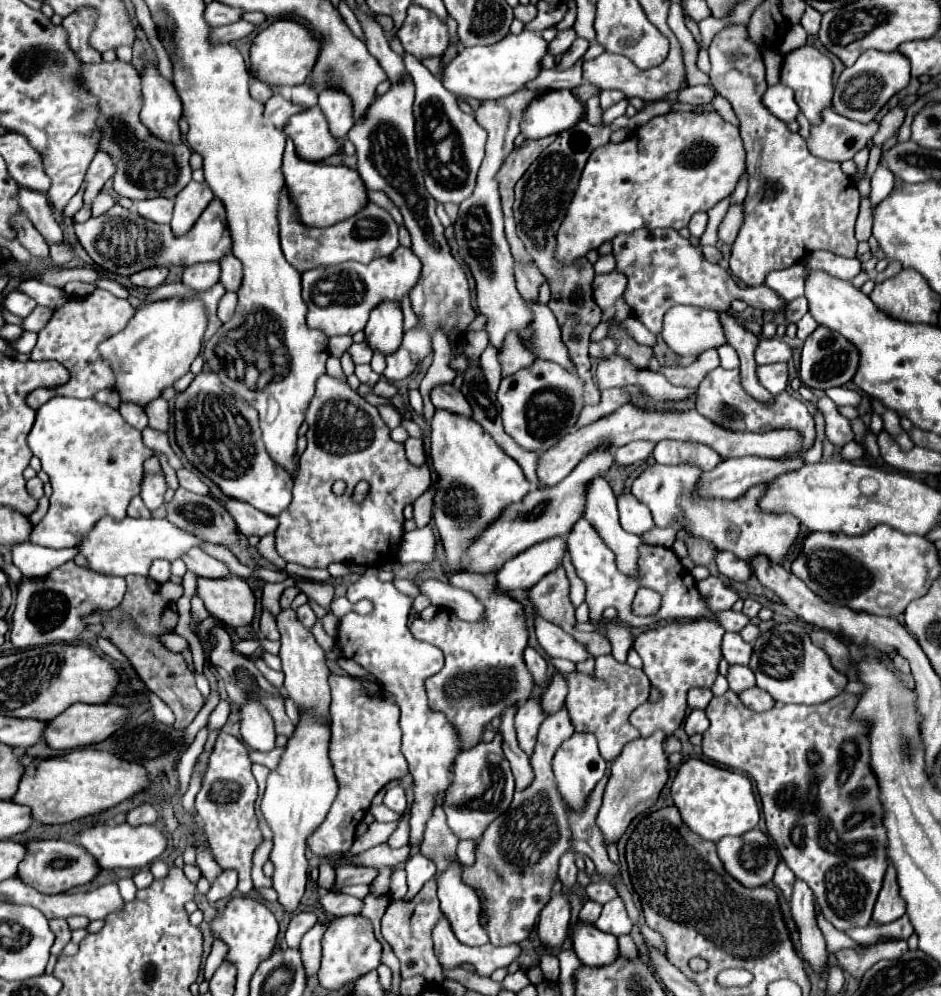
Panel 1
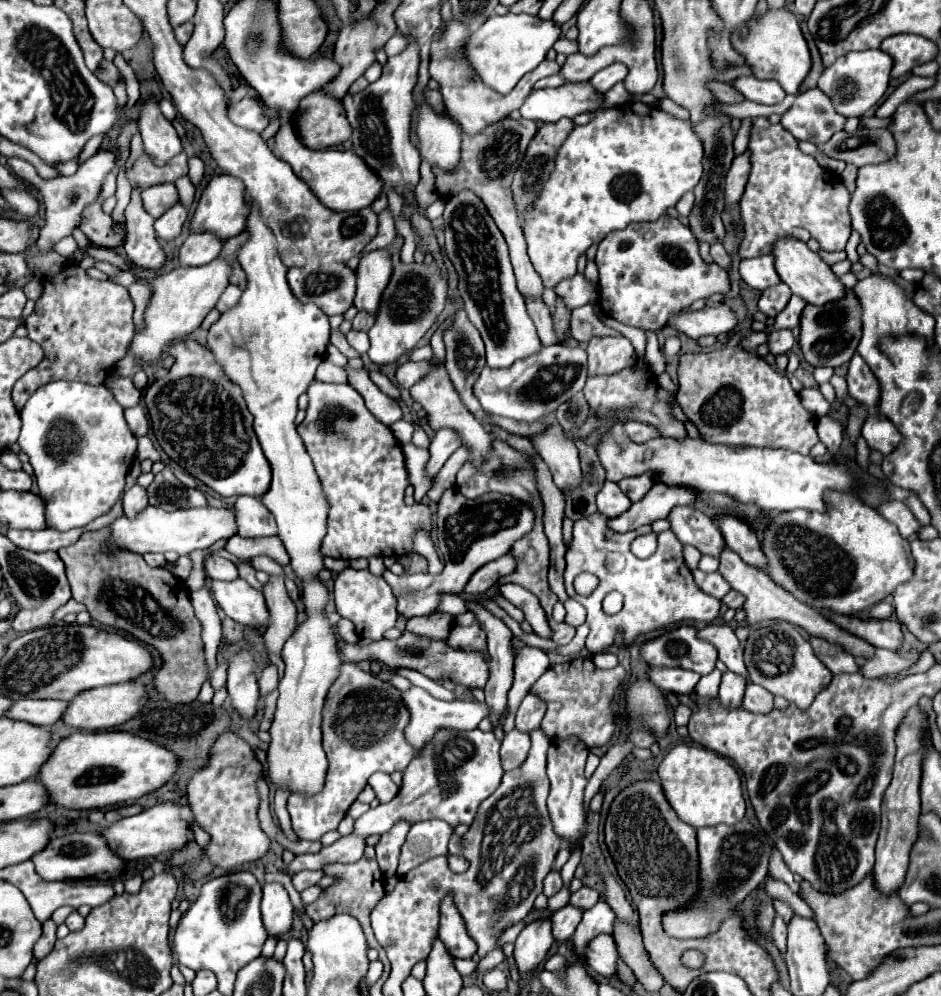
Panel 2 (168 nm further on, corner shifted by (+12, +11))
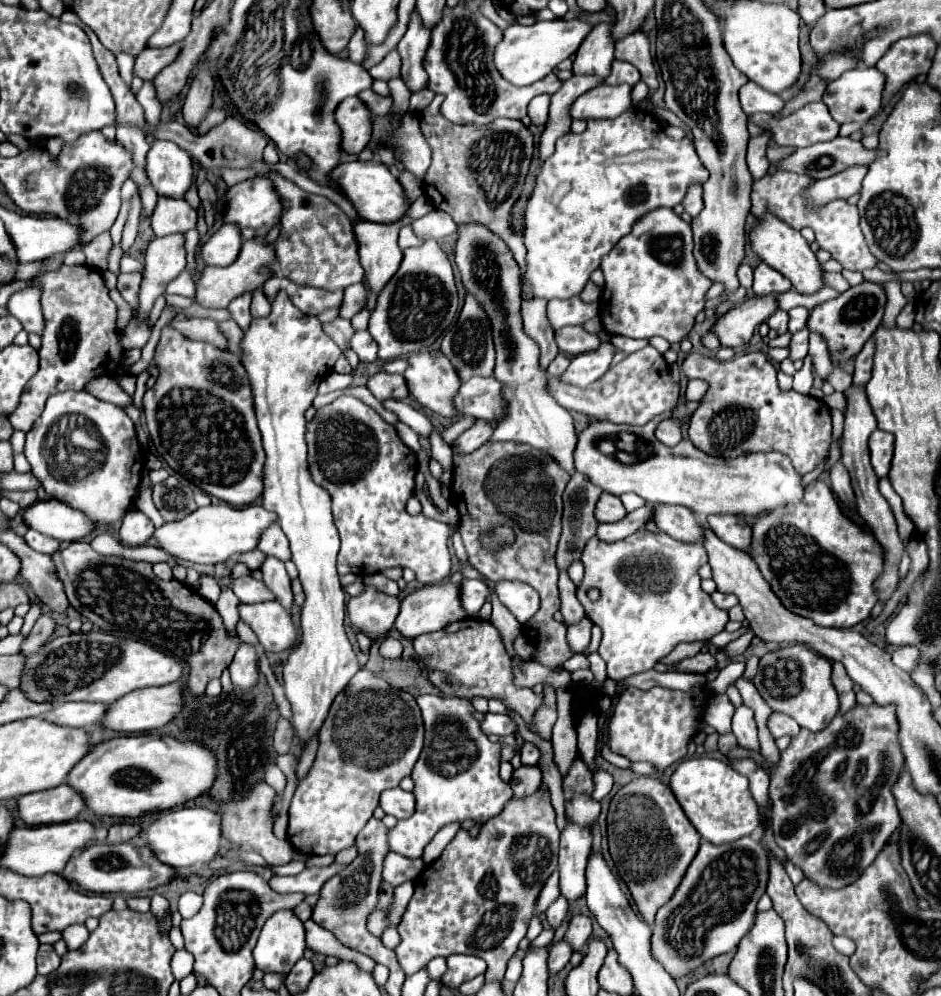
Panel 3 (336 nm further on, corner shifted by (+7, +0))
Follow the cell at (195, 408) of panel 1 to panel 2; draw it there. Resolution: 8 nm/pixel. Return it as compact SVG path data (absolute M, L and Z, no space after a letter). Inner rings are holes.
M192 338L174 340L172 344L168 344L166 354L174 358L172 368L164 378L154 380L144 392L144 404L148 408L152 432L158 444L162 446L162 450L168 454L170 460L178 462L186 472L190 472L194 478L204 482L220 496L248 494L260 498L270 486L270 464L262 454L262 448L254 434L252 428L254 416L248 412L240 388L224 374L224 368L216 364L212 352Z

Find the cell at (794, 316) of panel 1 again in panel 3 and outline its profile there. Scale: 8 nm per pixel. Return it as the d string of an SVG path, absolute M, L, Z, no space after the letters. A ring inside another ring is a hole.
M777 309L771 317L769 317L769 321L767 321L767 325L771 327L771 329L775 329L779 335L781 333L785 333L787 331L787 321L789 321L789 315L787 315L787 311L781 311L781 309Z

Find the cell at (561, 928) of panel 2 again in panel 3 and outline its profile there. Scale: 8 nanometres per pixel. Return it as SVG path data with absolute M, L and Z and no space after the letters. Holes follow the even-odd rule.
M565 939L551 945L551 955L549 955L549 973L551 973L551 977L569 963L571 955L573 955L573 947Z

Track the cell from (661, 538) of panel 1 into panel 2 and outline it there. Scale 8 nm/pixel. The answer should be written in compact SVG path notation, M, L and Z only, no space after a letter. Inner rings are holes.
M658 482L650 488L650 492L642 500L634 502L628 508L628 512L624 512L616 518L610 518L608 528L616 530L616 532L636 530L644 524L652 524L658 518L668 518L668 514L674 506L692 504L692 502L694 502L694 494L690 488L666 486L666 484Z

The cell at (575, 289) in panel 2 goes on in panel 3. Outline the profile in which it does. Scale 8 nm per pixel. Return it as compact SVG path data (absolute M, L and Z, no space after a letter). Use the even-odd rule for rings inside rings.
M581 297L551 299L547 305L547 317L555 327L555 331L565 325L585 325L585 321L593 319L597 313L599 313L599 305L585 303L581 301Z

